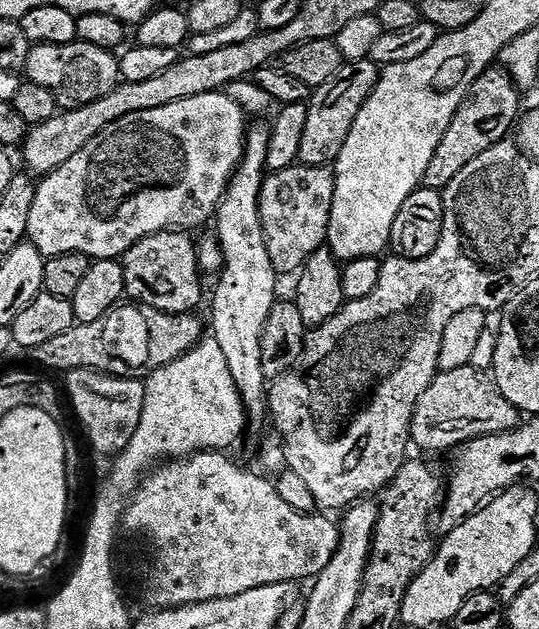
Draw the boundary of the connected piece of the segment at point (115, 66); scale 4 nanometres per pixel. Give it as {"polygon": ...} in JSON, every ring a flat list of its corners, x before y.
{"polygon":[[78,41,65,45,34,44,27,58,25,75,30,82,44,83,50,87,63,109,89,105,105,97,105,93,113,93,113,89,121,82,119,60,115,51]]}

